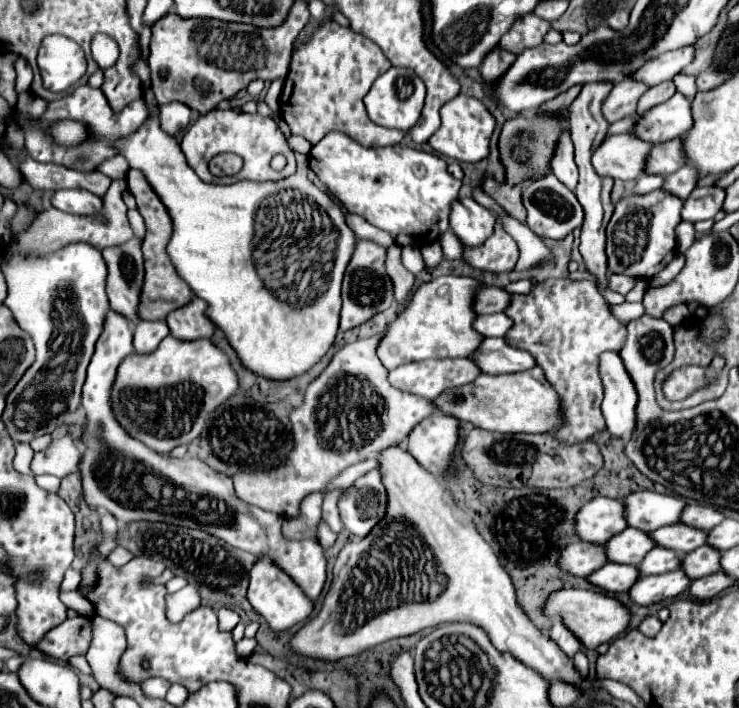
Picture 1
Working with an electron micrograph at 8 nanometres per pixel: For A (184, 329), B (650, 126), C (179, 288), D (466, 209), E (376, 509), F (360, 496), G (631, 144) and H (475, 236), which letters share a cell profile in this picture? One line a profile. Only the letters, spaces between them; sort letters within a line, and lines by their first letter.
A
B
C
D H
E F
G

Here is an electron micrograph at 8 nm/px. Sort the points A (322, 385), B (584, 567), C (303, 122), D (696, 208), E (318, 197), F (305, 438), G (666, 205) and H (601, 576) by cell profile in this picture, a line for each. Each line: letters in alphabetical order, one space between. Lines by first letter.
A F
B
C
D
E
G
H

